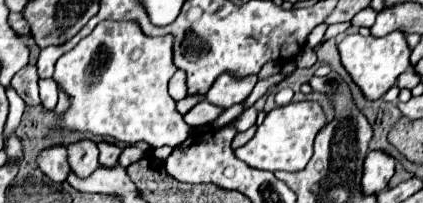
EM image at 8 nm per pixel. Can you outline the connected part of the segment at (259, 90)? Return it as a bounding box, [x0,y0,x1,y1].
[244,72,286,110]

